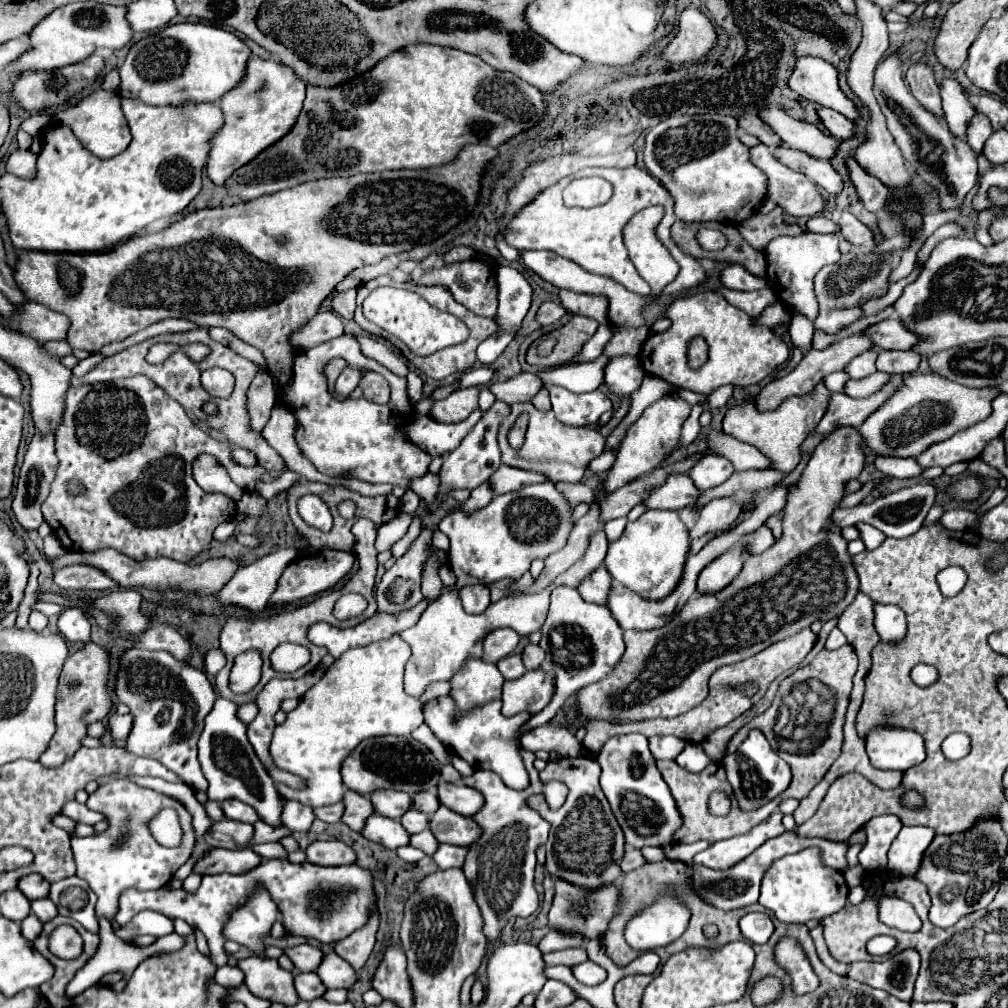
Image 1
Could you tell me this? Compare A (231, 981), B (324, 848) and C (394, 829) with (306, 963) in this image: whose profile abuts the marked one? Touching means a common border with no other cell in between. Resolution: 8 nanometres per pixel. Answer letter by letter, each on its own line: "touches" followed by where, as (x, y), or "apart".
A: apart
B: apart
C: apart

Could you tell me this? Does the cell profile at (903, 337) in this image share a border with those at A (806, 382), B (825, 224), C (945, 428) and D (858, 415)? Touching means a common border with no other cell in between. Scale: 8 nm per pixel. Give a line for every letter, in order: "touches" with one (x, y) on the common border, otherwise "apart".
A: touches (869, 339)
B: apart
C: apart
D: apart

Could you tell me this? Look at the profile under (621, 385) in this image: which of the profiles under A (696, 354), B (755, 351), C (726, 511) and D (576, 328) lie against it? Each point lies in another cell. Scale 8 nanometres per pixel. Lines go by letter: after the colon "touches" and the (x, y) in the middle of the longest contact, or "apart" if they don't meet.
A: apart
B: touches (640, 364)
C: apart
D: apart

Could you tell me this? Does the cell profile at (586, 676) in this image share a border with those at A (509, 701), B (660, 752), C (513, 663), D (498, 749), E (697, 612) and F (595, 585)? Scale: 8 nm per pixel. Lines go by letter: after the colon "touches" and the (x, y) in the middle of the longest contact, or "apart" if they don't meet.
A: touches (552, 695)
B: apart
C: apart
D: touches (521, 726)
E: touches (612, 669)
F: touches (587, 600)

